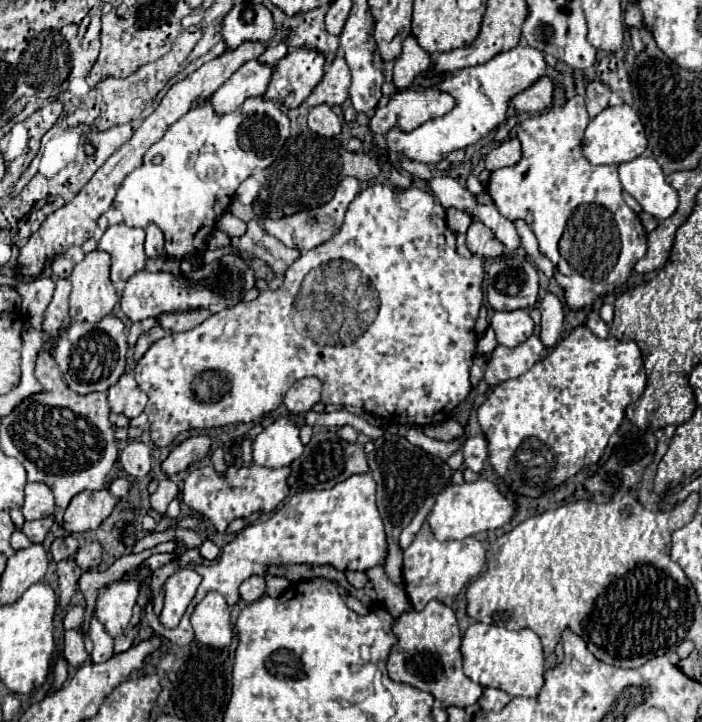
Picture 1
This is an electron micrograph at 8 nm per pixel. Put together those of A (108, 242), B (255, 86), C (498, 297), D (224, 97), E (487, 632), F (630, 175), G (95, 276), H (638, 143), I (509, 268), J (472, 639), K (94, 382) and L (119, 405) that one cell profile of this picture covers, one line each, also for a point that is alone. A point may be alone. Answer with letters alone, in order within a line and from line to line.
A
B D
C I
E J
F
G
H
K
L

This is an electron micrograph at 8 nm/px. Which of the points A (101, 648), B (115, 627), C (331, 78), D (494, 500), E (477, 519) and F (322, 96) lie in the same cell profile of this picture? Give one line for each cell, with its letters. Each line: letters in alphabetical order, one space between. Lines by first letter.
A
B
C F
D E

